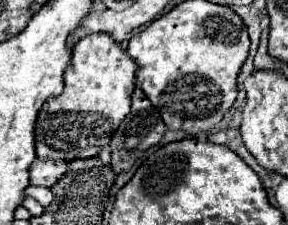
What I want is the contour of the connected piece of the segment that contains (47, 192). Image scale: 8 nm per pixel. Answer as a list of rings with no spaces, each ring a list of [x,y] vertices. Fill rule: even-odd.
[[[29,185],[29,187],[25,189],[25,195],[37,199],[43,207],[47,207],[47,205],[53,201],[53,193],[51,193],[51,189],[47,189],[47,187],[33,187],[33,185]]]

